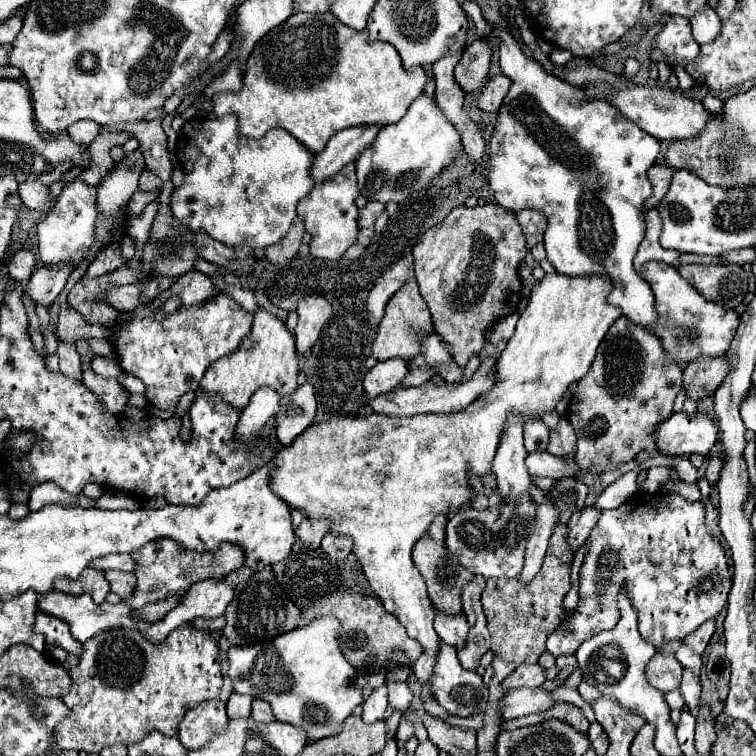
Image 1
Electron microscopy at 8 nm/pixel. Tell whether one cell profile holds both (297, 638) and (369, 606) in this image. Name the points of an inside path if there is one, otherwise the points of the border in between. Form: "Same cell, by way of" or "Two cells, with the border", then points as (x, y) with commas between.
Two cells, with the border (297, 628), (304, 627), (304, 625), (307, 625), (319, 616), (336, 617), (340, 622), (340, 630), (337, 634), (338, 645), (344, 657), (356, 668)

